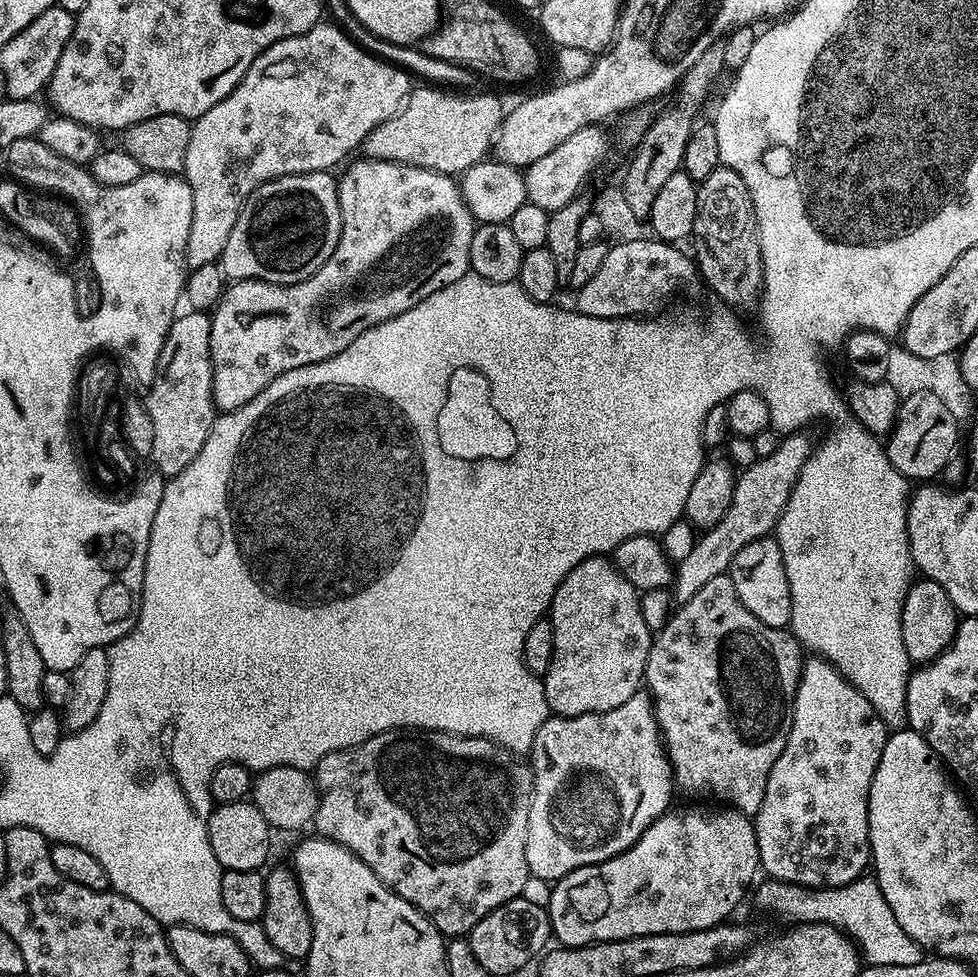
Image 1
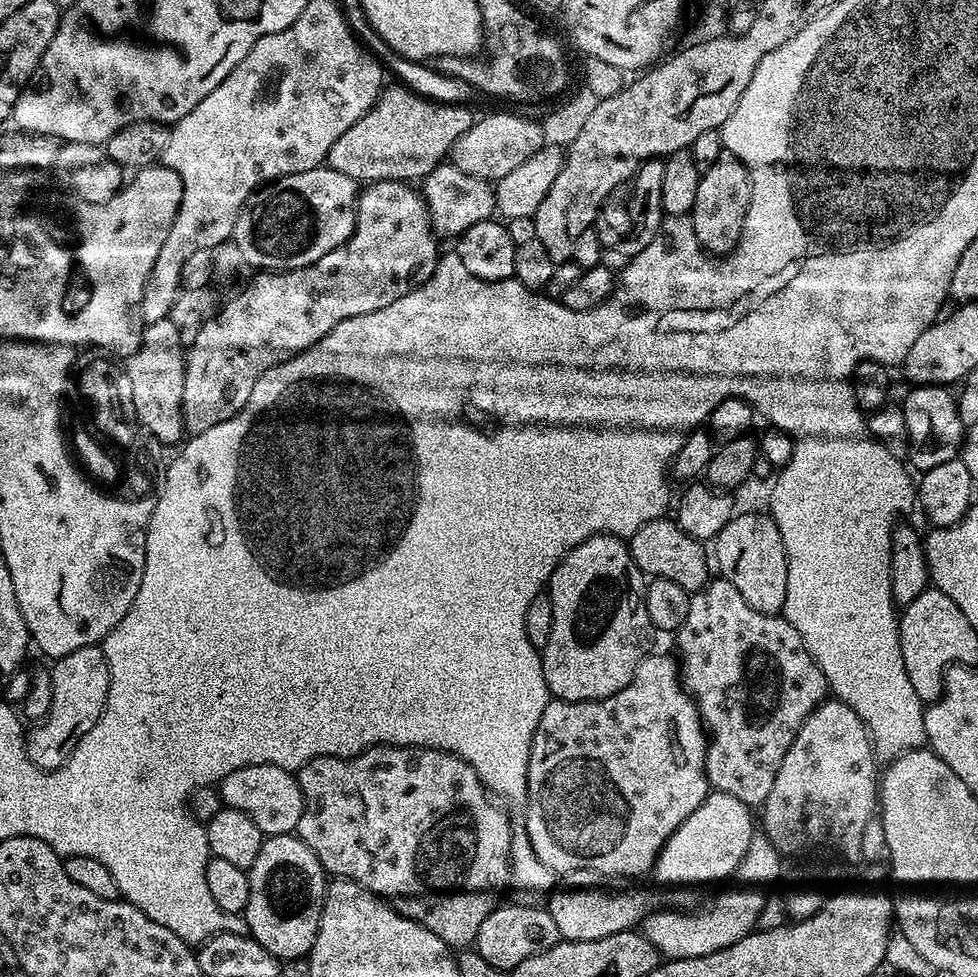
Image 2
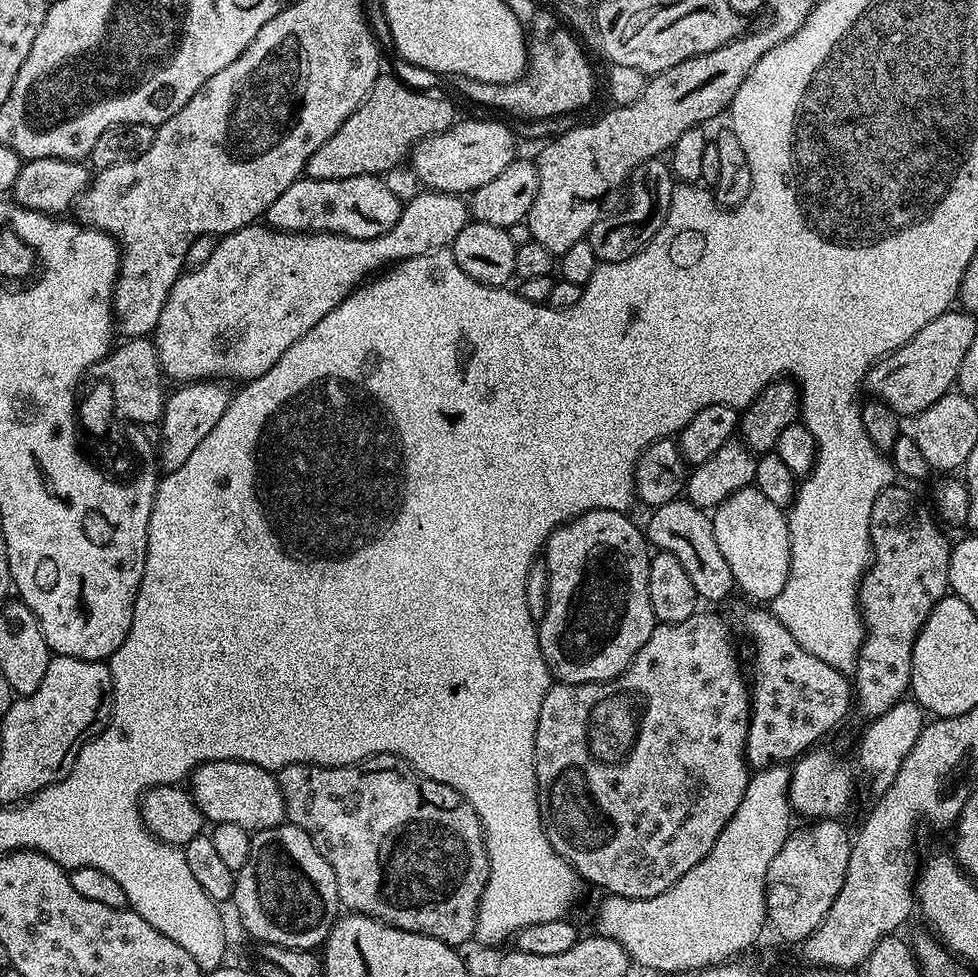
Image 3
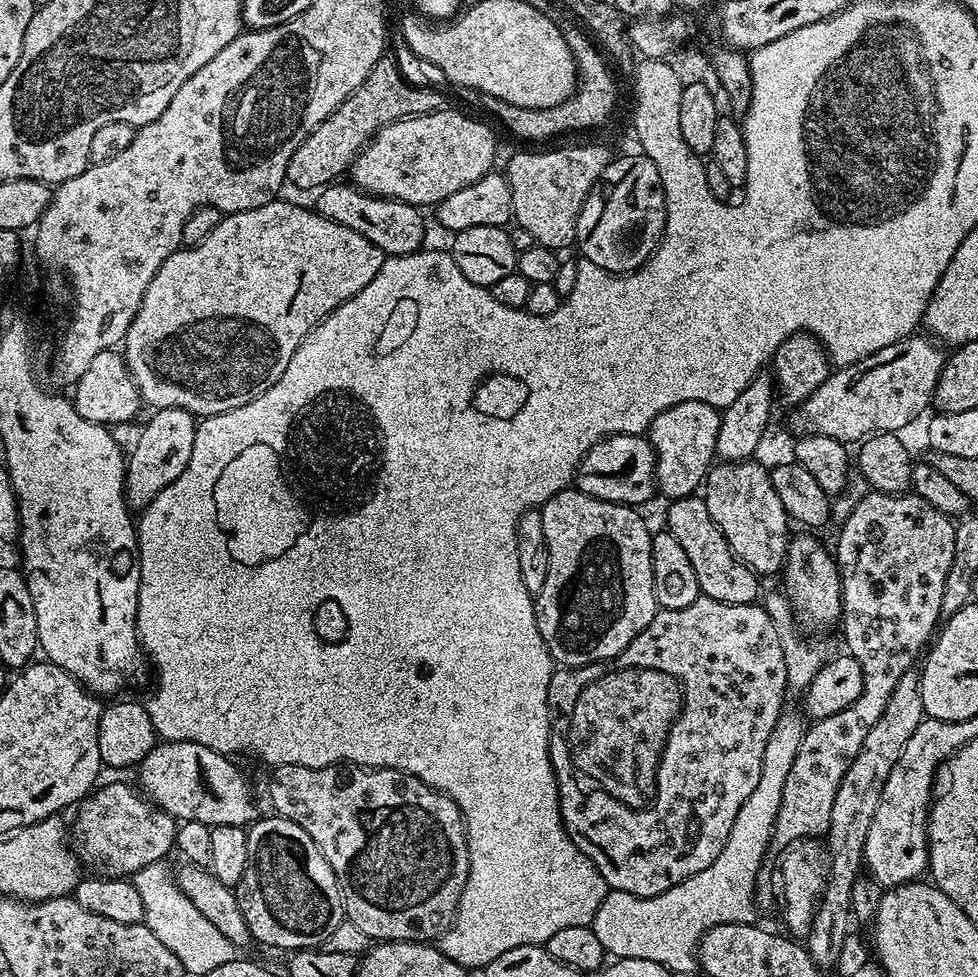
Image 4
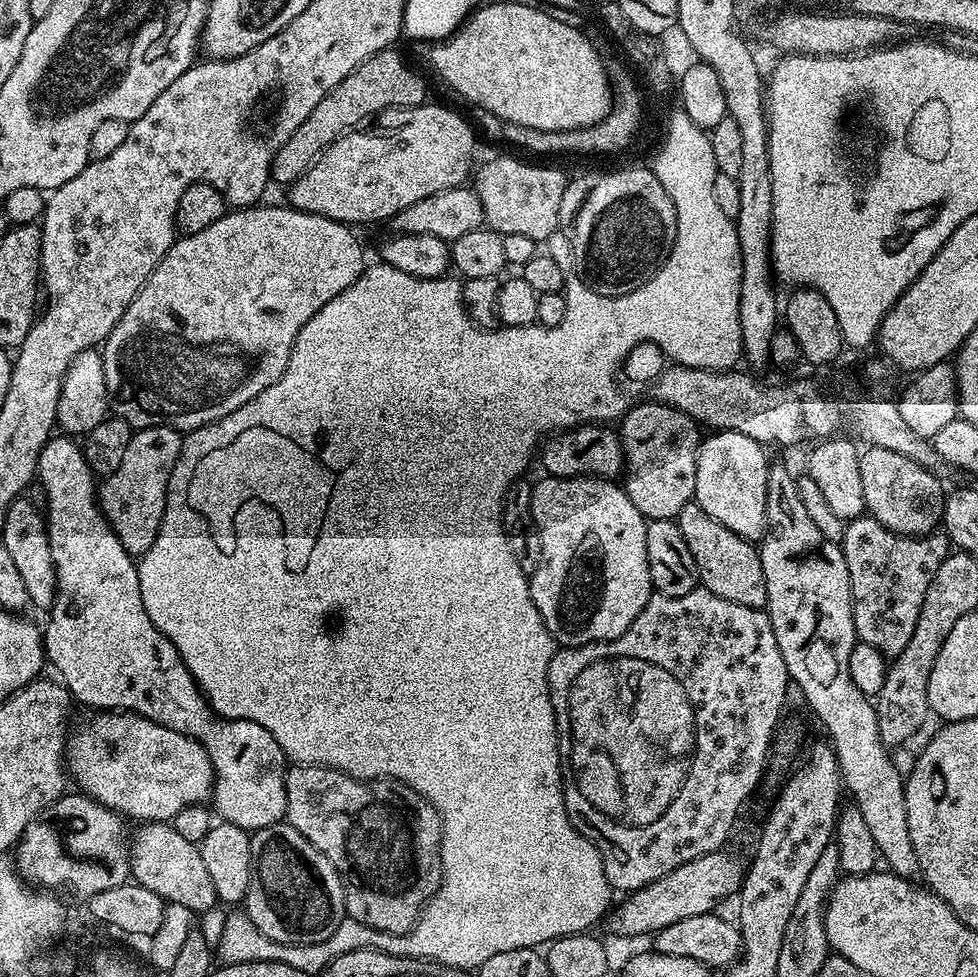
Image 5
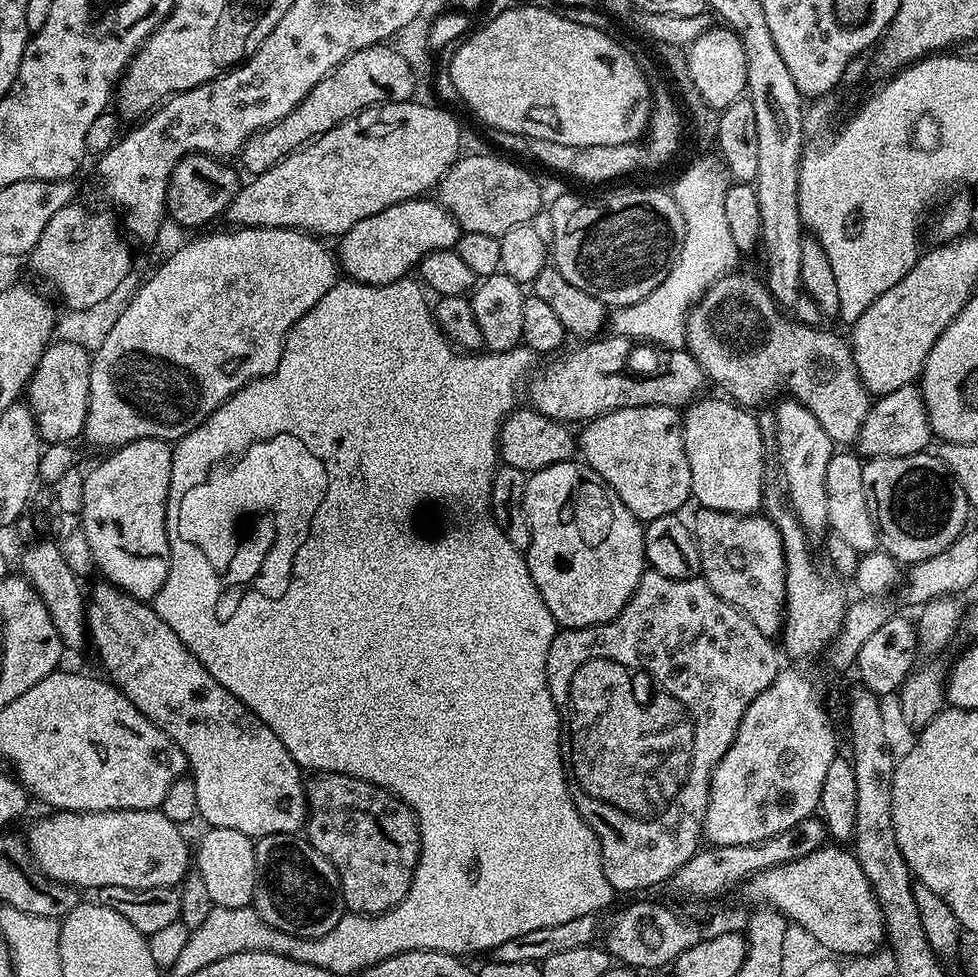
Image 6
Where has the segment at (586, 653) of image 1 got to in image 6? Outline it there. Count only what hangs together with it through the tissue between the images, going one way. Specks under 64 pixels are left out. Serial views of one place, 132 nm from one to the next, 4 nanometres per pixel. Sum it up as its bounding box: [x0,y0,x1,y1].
[524,458,646,628]

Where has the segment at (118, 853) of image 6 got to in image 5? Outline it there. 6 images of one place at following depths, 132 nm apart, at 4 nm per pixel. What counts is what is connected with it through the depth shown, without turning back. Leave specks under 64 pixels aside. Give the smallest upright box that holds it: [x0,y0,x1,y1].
[130,822,217,914]

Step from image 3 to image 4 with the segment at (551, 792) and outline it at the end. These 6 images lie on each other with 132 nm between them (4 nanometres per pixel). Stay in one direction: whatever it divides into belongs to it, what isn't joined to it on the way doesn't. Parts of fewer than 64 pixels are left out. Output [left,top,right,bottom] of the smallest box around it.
[548,594,789,897]

